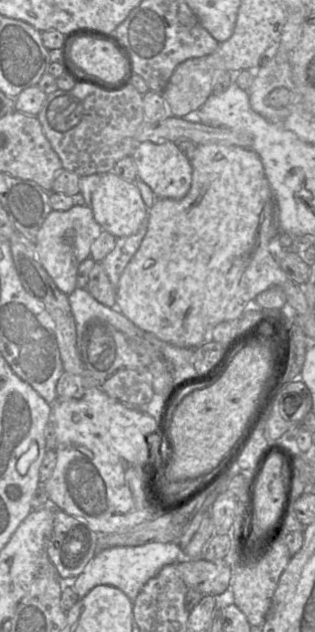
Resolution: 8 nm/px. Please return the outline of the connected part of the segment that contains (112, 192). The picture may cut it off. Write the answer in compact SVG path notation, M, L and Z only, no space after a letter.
M113 171L101 174L100 182L92 194L91 209L96 222L102 230L116 238L126 237L138 232L147 220L148 208L135 182L128 182Z

